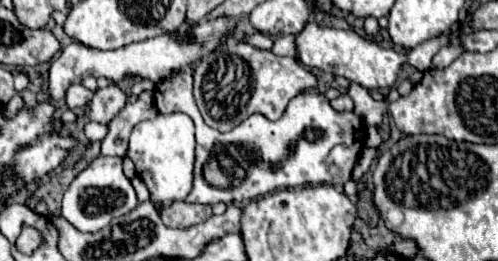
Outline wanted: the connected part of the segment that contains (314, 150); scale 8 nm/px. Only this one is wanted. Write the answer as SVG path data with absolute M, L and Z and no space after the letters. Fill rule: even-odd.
M180 71L180 73L176 73L174 77L170 77L170 79L162 81L162 83L158 83L158 85L156 85L156 91L154 91L154 97L156 97L156 107L158 107L160 113L174 113L174 111L180 111L180 113L190 115L190 119L192 119L194 125L196 125L196 143L198 143L198 145L196 145L194 185L192 185L192 191L188 193L188 197L186 197L186 203L204 203L204 205L216 205L216 203L240 203L240 201L256 199L256 197L260 197L260 195L274 193L274 191L280 189L280 187L322 185L322 183L328 183L328 185L344 185L344 183L350 179L350 175L352 175L352 167L354 167L354 163L356 163L356 157L358 157L360 149L364 147L364 125L362 125L362 121L360 121L354 113L350 113L350 111L336 111L336 109L330 105L330 101L328 101L322 93L308 93L308 91L306 91L306 93L300 93L298 97L294 97L294 101L290 101L286 113L284 113L278 121L268 121L268 119L262 117L262 115L250 115L242 125L234 127L234 129L228 131L228 133L220 133L220 131L216 131L216 129L212 129L212 127L208 127L208 125L204 123L204 119L202 119L202 115L200 115L200 111L198 111L198 107L196 107L196 101L194 101L194 91L192 91L192 73ZM208 169L210 169L210 171L220 171L220 173L224 175L224 179L218 179L218 181L224 181L222 187L216 187L216 185L212 185L212 183L206 181L206 173L204 173L204 171L208 171Z

